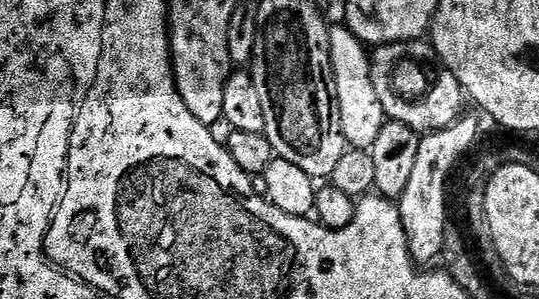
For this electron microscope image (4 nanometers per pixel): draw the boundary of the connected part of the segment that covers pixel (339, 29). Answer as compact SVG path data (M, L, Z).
M334 23L329 29L331 46L331 66L335 74L335 94L339 106L341 132L350 149L369 150L383 128L387 117L383 102L375 95L375 86L371 83L371 56L366 45L344 23Z

